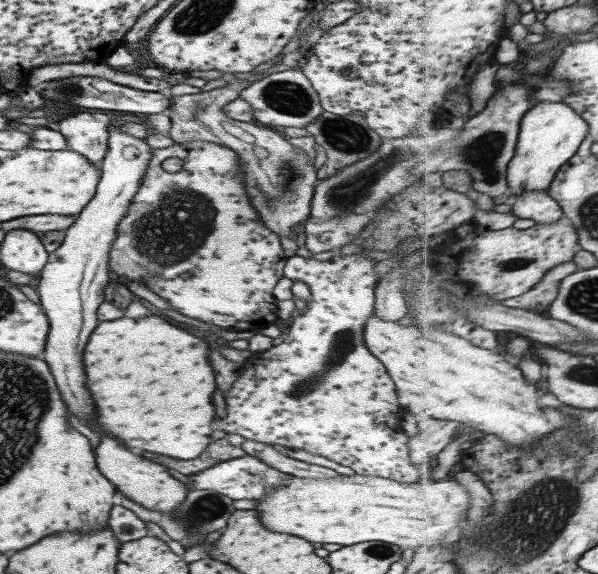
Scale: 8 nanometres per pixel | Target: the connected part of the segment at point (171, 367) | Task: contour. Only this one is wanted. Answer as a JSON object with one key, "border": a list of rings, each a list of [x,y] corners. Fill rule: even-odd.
{"border":[[[147,315],[141,319],[121,317],[99,323],[83,351],[87,387],[99,415],[97,423],[107,433],[121,439],[129,449],[139,447],[143,451],[161,453],[173,459],[195,459],[209,445],[211,435],[211,393],[215,383],[213,367],[207,361],[209,351],[211,349],[203,339],[167,323],[159,315]]]}

